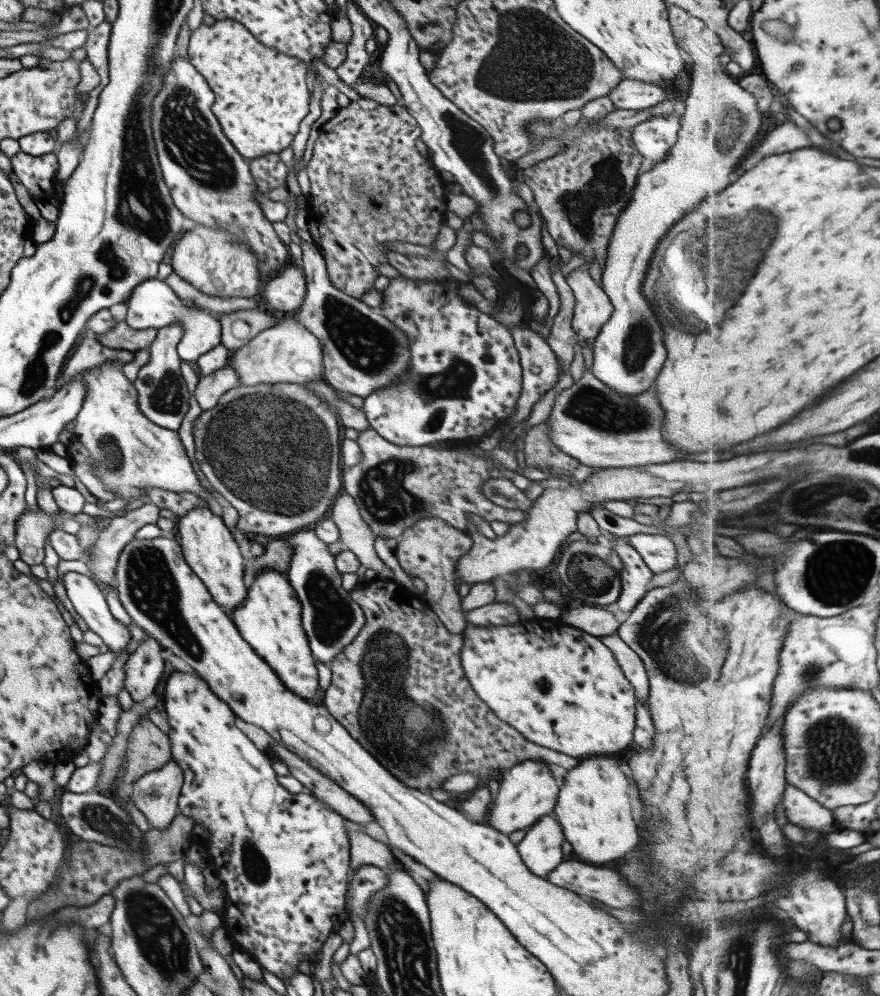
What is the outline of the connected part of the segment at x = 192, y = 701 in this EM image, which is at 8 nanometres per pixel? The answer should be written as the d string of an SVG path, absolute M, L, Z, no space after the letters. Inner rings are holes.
M178 671L168 674L166 677L165 685L162 687L163 710L165 715L167 715L167 722L170 728L168 739L170 740L171 758L183 771L183 785L176 802L177 813L183 816L190 816L194 820L194 826L200 826L208 832L208 837L203 844L206 850L206 867L217 874L226 894L225 907L221 912L222 926L226 930L226 934L231 938L234 950L241 950L244 953L251 954L259 966L281 980L294 976L295 973L299 973L297 964L303 956L307 956L313 965L317 962L321 954L321 946L327 940L327 936L337 933L341 923L348 918L348 911L344 906L344 896L346 895L349 881L348 873L350 872L350 866L348 865L350 844L344 826L346 819L313 795L304 793L291 794L283 786L279 786L271 767L272 761L268 760L261 751L257 750L253 743L245 737L245 734L233 725L234 714L229 710L229 706L219 700L220 698L215 696L215 693L207 687L207 684L200 677L195 676L195 674Z

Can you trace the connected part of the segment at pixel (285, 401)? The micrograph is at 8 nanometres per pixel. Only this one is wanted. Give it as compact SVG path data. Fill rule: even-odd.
M261 383L253 386L243 386L227 390L221 396L213 408L201 411L199 416L191 422L193 432L194 457L198 463L199 470L206 476L213 490L216 490L235 510L238 518L235 522L236 530L240 532L255 532L267 536L285 536L300 530L311 527L325 516L330 509L330 503L338 495L341 488L341 470L339 470L339 426L332 410L303 384L295 383Z

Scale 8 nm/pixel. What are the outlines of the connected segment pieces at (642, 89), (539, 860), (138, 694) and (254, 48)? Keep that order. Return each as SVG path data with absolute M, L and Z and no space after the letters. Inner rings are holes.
M622 78L608 97L615 109L639 111L659 104L665 99L665 90L655 83Z
M552 814L540 816L516 844L523 864L535 875L545 878L557 864L565 860L562 853L562 826Z
M146 632L144 636L123 666L123 689L127 690L133 703L140 703L154 692L159 678L163 677L165 666L160 658L161 645Z
M231 19L216 20L209 26L200 23L190 33L186 57L213 91L214 103L210 109L221 132L245 160L278 153L289 146L299 122L308 113L306 62L261 44L240 22Z

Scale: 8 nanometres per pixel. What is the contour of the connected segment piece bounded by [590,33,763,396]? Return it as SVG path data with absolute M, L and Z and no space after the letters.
M698 33L683 36L676 40L677 46L683 53L689 69L687 92L682 107L678 113L679 130L676 141L671 145L661 162L645 169L635 180L631 200L616 216L613 234L609 240L601 271L603 293L612 305L612 313L599 329L594 338L591 374L611 390L622 395L633 396L647 390L657 378L663 361L666 359L666 348L663 344L662 326L656 314L651 310L649 302L641 296L648 264L659 239L692 207L695 203L705 200L709 195L723 192L731 186L731 173L739 166L743 156L749 152L753 140L757 138L763 126L763 114L759 112L757 99L752 92L739 84L739 79L726 70L726 48L713 37Z

